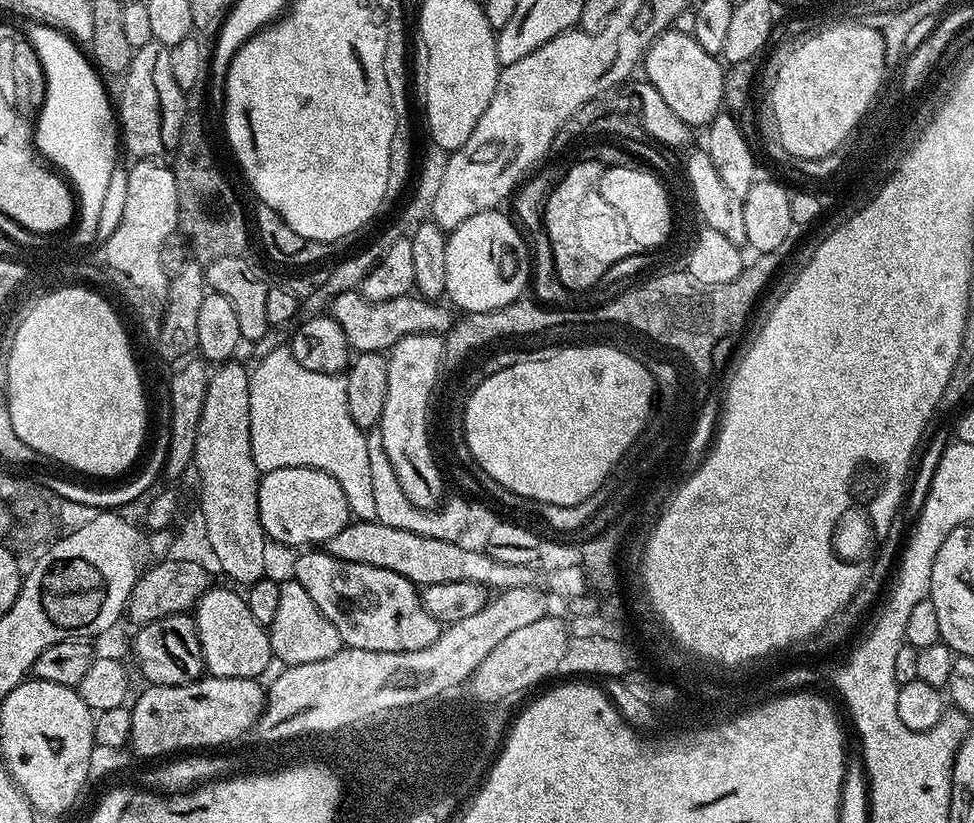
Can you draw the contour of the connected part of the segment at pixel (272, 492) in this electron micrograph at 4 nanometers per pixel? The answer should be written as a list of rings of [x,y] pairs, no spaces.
[[[283,468],[263,473],[258,486],[258,514],[269,541],[289,544],[295,550],[322,546],[350,523],[348,499],[342,486],[317,468]]]

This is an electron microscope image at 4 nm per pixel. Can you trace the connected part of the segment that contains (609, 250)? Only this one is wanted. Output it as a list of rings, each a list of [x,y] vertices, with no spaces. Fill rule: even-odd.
[[[591,158],[570,165],[557,179],[544,207],[544,229],[552,247],[556,272],[562,280],[572,280],[578,290],[598,283],[614,263],[635,254],[623,216],[600,193],[604,169],[605,165]]]

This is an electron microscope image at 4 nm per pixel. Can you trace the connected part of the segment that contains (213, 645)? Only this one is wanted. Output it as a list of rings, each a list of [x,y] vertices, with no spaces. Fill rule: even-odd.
[[[209,587],[194,609],[196,633],[202,646],[204,667],[210,676],[255,680],[263,677],[263,672],[274,664],[268,629],[254,619],[254,614],[250,614],[247,599],[241,593],[239,596],[235,587],[227,587]]]

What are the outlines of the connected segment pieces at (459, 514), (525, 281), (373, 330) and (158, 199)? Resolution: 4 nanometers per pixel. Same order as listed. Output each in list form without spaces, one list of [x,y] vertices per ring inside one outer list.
[[[371,429],[367,434],[367,454],[370,455],[370,482],[373,483],[373,497],[376,519],[386,526],[395,526],[411,533],[422,534],[424,537],[434,537],[439,540],[457,541],[471,517],[471,507],[460,498],[449,497],[437,509],[416,508],[402,490],[390,458],[386,454],[379,429]]]
[[[493,210],[474,214],[474,218],[466,218],[462,226],[447,233],[444,290],[447,299],[452,299],[451,303],[457,309],[461,308],[461,313],[498,310],[519,300],[522,296],[520,288],[529,287],[529,249],[520,248],[521,229],[511,219],[508,221],[502,213],[503,211]]]
[[[358,290],[338,294],[330,305],[330,315],[342,326],[349,349],[361,352],[387,353],[404,336],[410,334],[445,334],[454,321],[453,309],[443,308],[443,303],[433,302],[419,294],[390,298],[386,302],[372,304]]]
[[[137,159],[133,164],[136,165],[130,170],[127,169],[126,172],[129,181],[127,183],[127,199],[126,206],[123,208],[122,220],[118,224],[118,228],[114,230],[114,234],[112,234],[109,240],[104,242],[104,244],[108,247],[108,256],[111,257],[111,262],[112,264],[115,264],[116,268],[120,268],[121,271],[127,272],[128,276],[132,277],[132,280],[135,280],[137,284],[144,285],[144,288],[148,288],[149,292],[159,294],[168,290],[168,281],[170,279],[169,273],[167,271],[164,273],[164,260],[160,255],[164,252],[164,243],[167,242],[168,235],[170,235],[172,231],[174,233],[177,231],[180,222],[180,211],[178,210],[178,186],[176,185],[176,179],[174,178],[172,169],[167,163]]]

